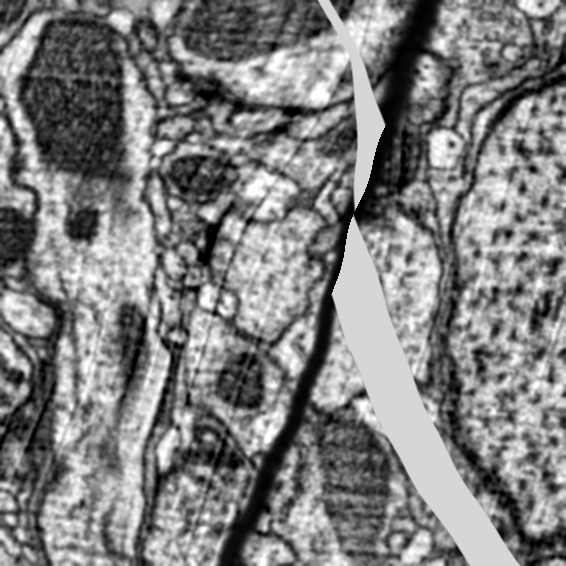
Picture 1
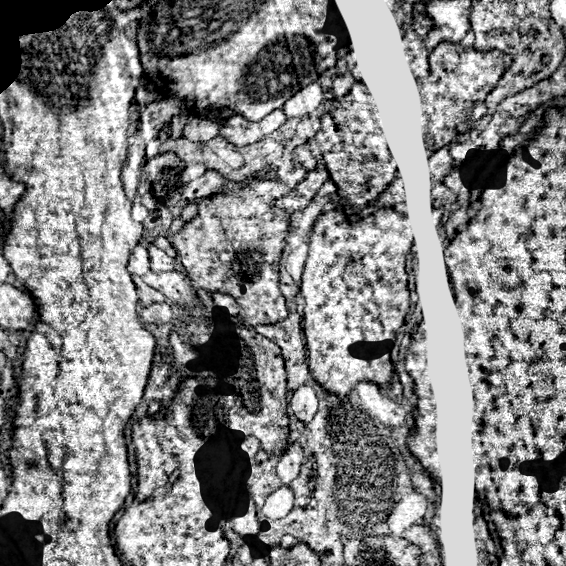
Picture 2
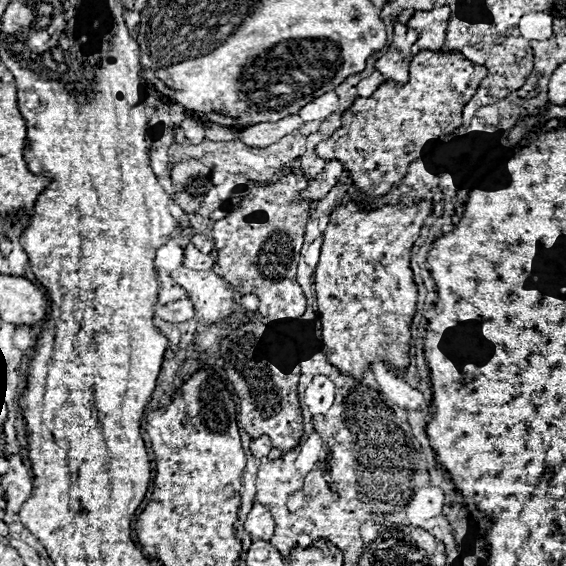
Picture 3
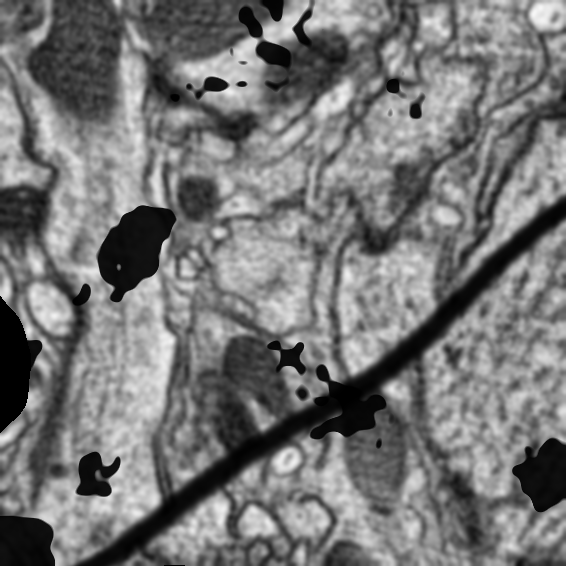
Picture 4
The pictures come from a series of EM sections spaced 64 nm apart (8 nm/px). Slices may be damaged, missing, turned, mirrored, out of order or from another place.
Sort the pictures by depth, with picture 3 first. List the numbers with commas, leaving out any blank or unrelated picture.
3, 2, 4, 1

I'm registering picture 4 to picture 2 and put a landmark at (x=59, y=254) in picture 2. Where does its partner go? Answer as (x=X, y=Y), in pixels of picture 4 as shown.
(x=91, y=247)

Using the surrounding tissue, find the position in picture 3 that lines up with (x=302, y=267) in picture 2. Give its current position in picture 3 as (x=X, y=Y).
(x=319, y=260)

